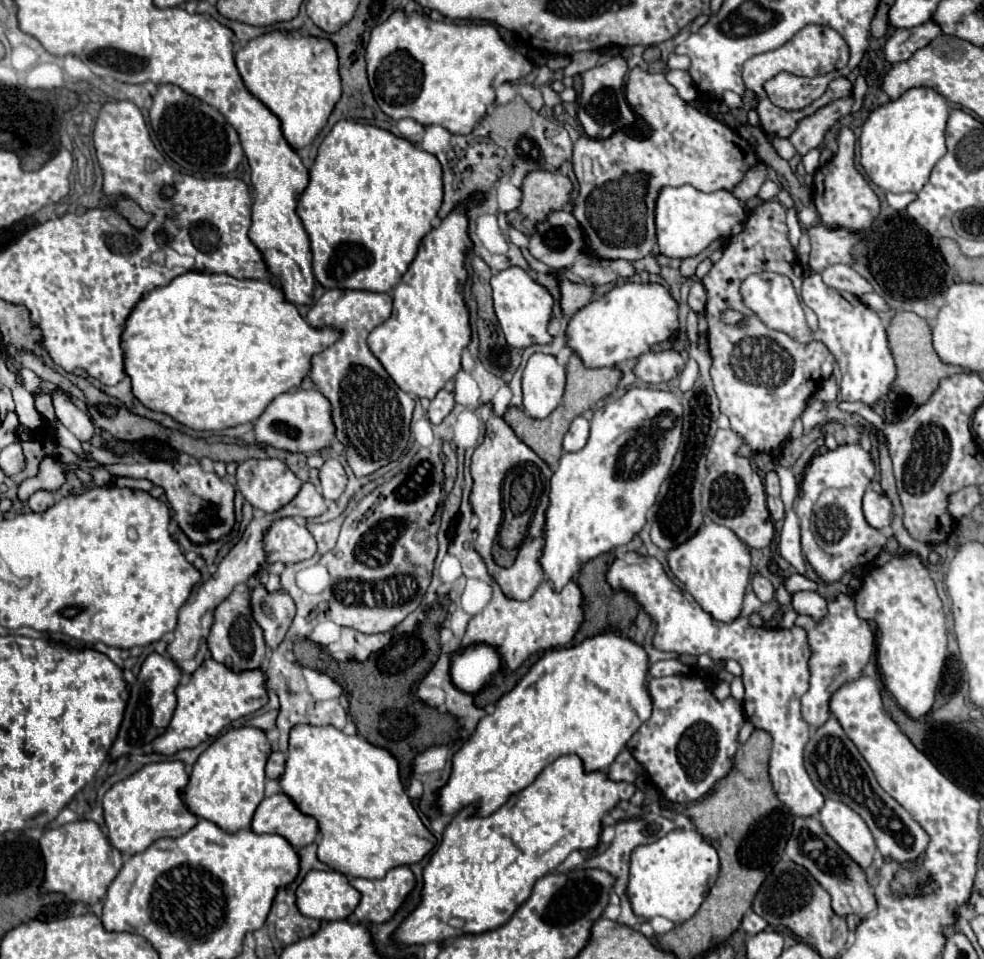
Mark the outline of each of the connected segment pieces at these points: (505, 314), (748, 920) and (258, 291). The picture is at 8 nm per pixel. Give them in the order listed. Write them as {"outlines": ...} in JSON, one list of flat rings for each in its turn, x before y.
{"outlines":[[[509,267,491,277,491,289,493,289,493,307,497,321,511,347,525,349,533,343,551,343,547,325,551,319,553,299,545,287,537,285,527,271,519,267]],[[747,911,745,913,745,917,743,917,743,929,745,929,745,933,747,935,757,935,757,933,761,933,761,931,765,931,765,927,767,927,767,921,765,919,761,919,757,913,753,913,753,911]],[[187,271,187,273,179,275,179,277,175,277,169,285,155,287,153,291,145,293,135,303,133,311,125,319,125,327,123,327,123,333,121,333,121,349,125,351,125,373,131,377,133,395,135,395,135,399,141,401,141,405,145,405,151,411,165,413,165,415,173,417,177,423,181,423,185,427,191,427,195,431,221,431,221,429,227,429,227,427,235,427,235,425,241,425,241,423,255,421,277,395,287,393,293,387,297,387,303,381,303,377,309,375,311,357,315,353,321,353,329,345,333,345,337,339,339,339,339,333,329,329,329,327,313,329,299,315,297,307,293,303,285,301,281,289,277,285,269,283,269,281,241,281,241,279,235,279,231,275]]]}

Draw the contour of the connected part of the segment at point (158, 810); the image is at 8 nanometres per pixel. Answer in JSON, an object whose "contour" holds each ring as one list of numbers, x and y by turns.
{"contour":[[161,761,149,763,131,777,115,783,103,797,103,815,109,843,125,855,135,855,145,851,161,837,185,835,197,823,197,817,179,797,179,791,187,785,187,781,189,777,181,761]]}

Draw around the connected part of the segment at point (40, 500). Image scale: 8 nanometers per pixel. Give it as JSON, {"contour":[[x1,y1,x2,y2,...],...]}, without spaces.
{"contour":[[37,491,29,497,29,507,31,507,31,511,37,511,37,513,47,511,53,503,55,503,55,499,53,499,51,491]]}

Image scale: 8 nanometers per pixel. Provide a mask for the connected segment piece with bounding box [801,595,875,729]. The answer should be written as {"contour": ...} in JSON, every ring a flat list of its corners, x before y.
{"contour":[[839,595,827,605,827,615,809,627,807,643,811,649,809,657,809,691,803,695,803,719,811,729,821,727,829,719,829,699,847,681,857,679,863,673,871,653,875,651,875,635,869,623,859,619,855,613,855,601,849,595]]}

